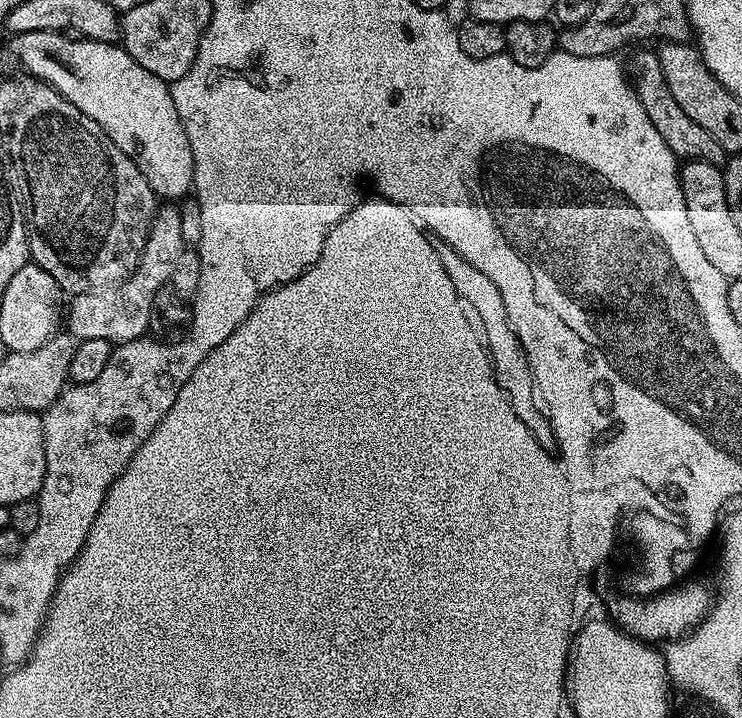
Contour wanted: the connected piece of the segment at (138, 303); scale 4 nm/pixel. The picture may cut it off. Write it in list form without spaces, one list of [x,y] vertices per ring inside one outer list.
[[[160,206],[148,231],[144,254],[139,266],[128,279],[111,288],[91,292],[78,292],[71,297],[72,305],[66,308],[66,331],[75,340],[106,338],[112,345],[139,340],[149,331],[150,310],[154,306],[154,294],[165,291],[172,279],[174,262],[186,245],[182,238],[182,218],[176,206]]]

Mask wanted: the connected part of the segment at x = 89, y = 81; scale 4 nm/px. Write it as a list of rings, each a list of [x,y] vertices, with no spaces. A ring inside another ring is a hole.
[[[21,32],[13,35],[12,56],[21,64],[23,71],[30,76],[37,76],[46,82],[58,94],[62,94],[86,118],[94,118],[98,126],[142,170],[146,182],[150,182],[152,191],[164,202],[179,202],[193,191],[194,154],[190,150],[190,142],[186,138],[186,130],[178,118],[178,110],[174,110],[172,89],[162,79],[143,66],[138,66],[134,58],[119,43],[107,44],[83,38],[73,38],[63,32]]]

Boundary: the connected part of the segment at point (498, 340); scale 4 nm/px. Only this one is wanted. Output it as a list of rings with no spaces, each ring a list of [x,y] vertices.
[[[440,242],[436,244],[436,249],[438,258],[442,258],[442,266],[446,269],[450,282],[454,282],[454,290],[474,316],[476,311],[475,319],[478,324],[480,319],[479,327],[482,329],[482,339],[488,350],[488,358],[492,361],[492,373],[496,375],[500,389],[508,396],[514,414],[518,414],[518,418],[526,422],[533,440],[547,446],[555,445],[554,430],[548,425],[548,417],[538,403],[530,362],[510,326],[510,318],[506,318],[506,306],[502,302],[502,293],[498,291],[498,286],[494,286],[494,282],[490,282],[490,278],[486,278],[486,274],[481,274],[475,266],[470,266],[470,262],[466,262],[466,258],[462,258],[462,254],[455,252],[450,245]]]

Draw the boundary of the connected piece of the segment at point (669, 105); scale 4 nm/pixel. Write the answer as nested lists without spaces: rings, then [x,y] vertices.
[[[655,51],[636,52],[632,56],[632,72],[630,68],[630,80],[636,89],[638,102],[642,102],[642,110],[646,110],[646,118],[654,122],[654,130],[662,134],[662,142],[670,146],[670,150],[678,158],[695,158],[697,160],[709,160],[711,164],[723,165],[726,153],[698,122],[690,122],[682,111],[682,106],[674,102],[674,94],[670,94],[670,86],[666,86],[666,74],[662,74],[660,57]]]

